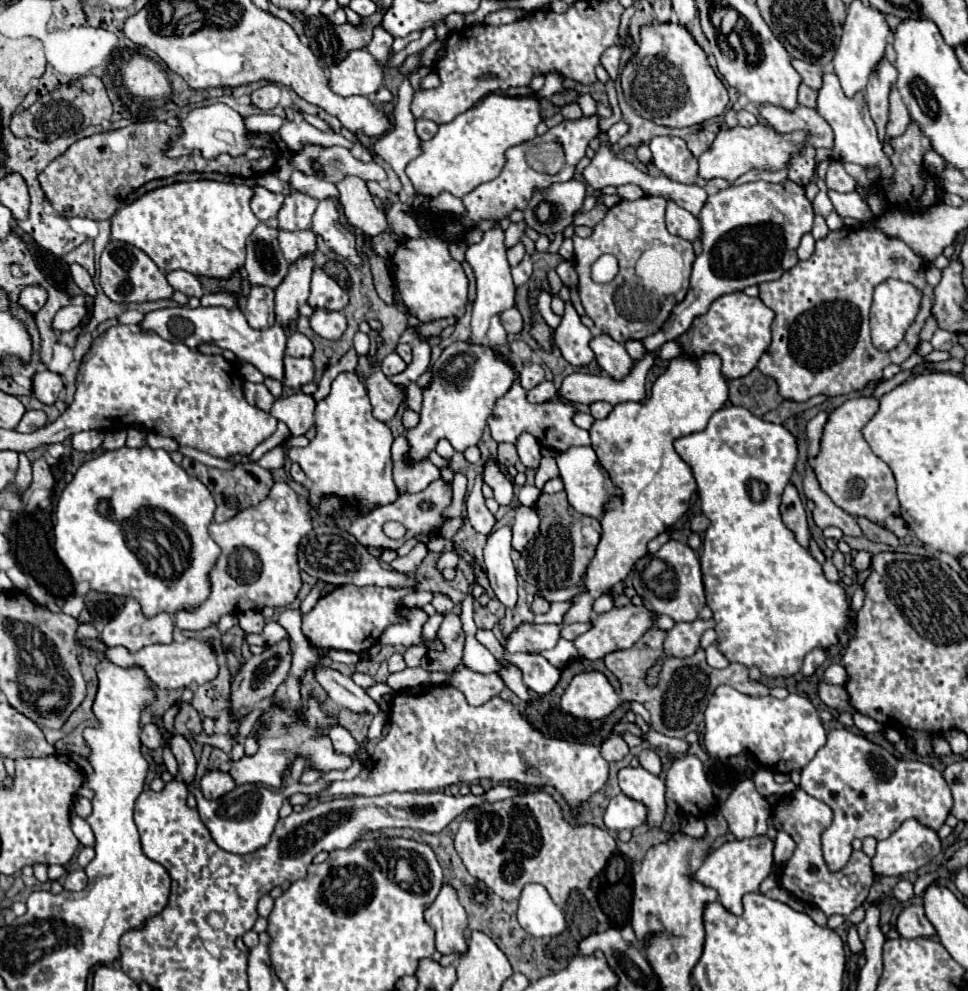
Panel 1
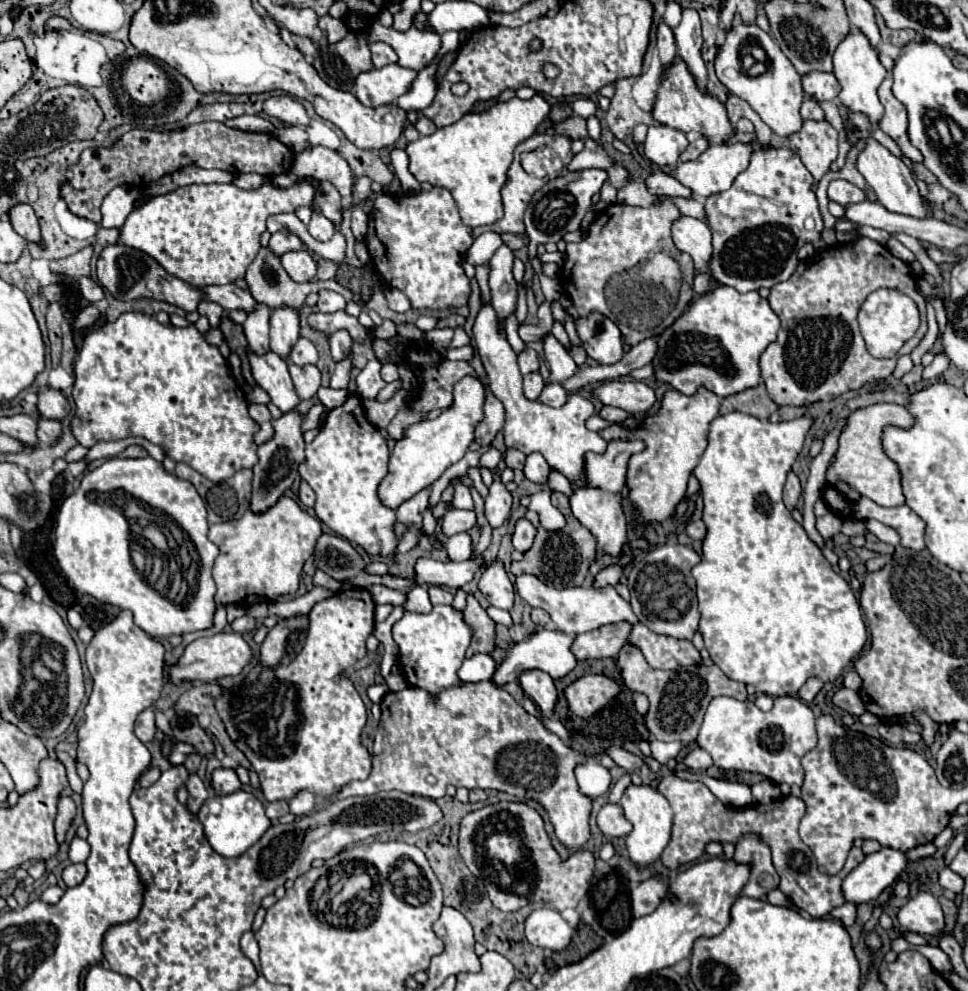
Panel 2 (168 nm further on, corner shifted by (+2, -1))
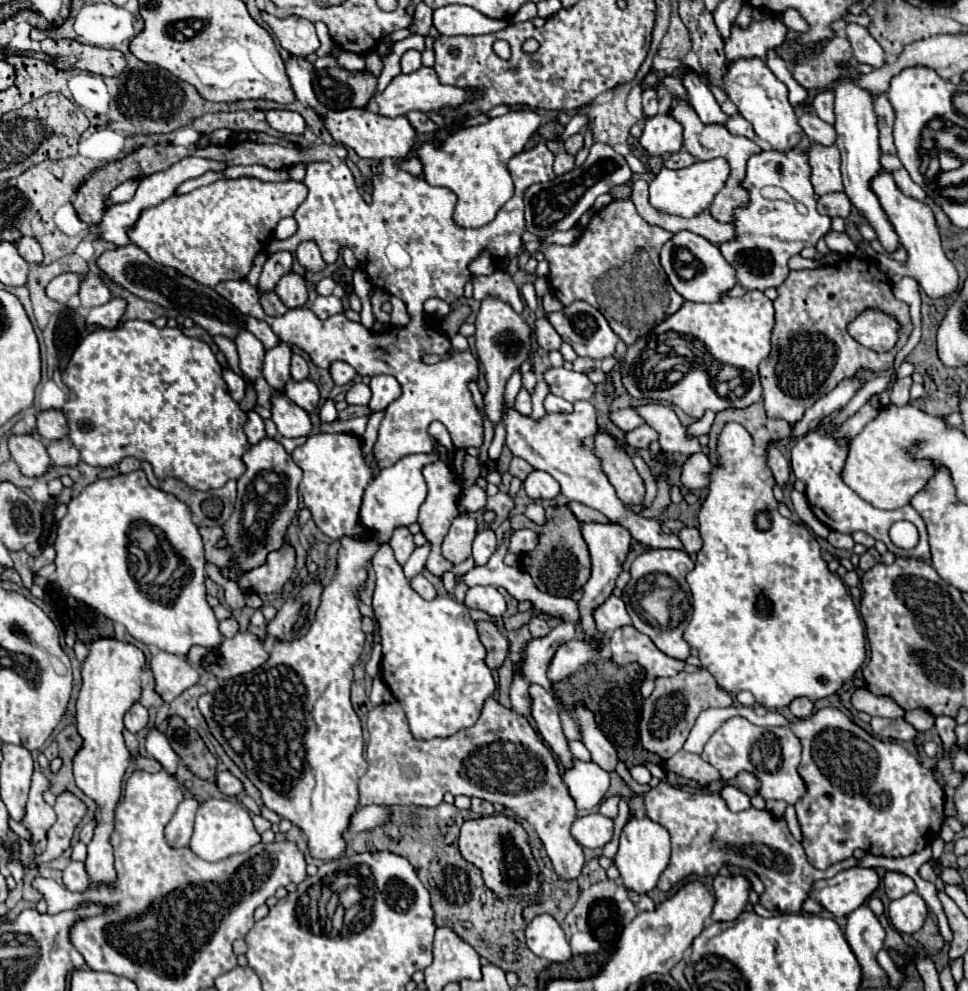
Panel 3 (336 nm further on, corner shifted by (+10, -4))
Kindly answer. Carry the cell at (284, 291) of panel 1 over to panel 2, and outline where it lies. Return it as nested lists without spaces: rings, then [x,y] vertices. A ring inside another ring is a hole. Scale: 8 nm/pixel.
[[[278,307],[272,309],[270,313],[270,349],[278,355],[282,355],[284,359],[288,359],[292,345],[298,341],[300,337],[300,315],[298,311],[294,311],[294,307]]]

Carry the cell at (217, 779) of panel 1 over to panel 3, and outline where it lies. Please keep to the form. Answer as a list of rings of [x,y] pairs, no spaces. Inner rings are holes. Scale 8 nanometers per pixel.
[[[218,772],[216,784],[218,784],[220,792],[226,794],[226,796],[238,796],[238,794],[244,792],[242,782],[234,774],[230,774],[230,772]]]

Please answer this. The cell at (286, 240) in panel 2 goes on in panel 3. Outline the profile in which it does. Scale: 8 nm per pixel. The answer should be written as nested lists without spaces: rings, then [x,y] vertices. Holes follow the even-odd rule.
[[[276,252],[272,254],[262,270],[260,282],[258,282],[258,290],[264,292],[272,292],[278,284],[278,280],[282,278],[282,274],[288,274],[292,270],[292,254],[290,252]]]

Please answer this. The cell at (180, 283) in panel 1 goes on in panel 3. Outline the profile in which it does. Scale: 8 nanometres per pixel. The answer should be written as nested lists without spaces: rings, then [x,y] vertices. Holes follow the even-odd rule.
[[[246,318],[246,328],[264,344],[266,350],[274,348],[280,344],[280,338],[270,330],[270,326],[262,320],[256,320],[256,318]]]

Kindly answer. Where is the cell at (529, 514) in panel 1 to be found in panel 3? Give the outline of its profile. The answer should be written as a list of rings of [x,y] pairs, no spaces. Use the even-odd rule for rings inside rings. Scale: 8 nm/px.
[[[516,530],[516,532],[512,532],[508,550],[514,552],[516,556],[524,556],[526,552],[534,550],[536,542],[538,542],[538,536],[534,534],[534,530]]]

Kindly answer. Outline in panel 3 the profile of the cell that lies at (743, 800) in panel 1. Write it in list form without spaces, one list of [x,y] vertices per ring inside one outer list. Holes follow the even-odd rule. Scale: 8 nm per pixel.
[[[718,876],[714,878],[714,910],[712,920],[714,922],[726,922],[738,918],[738,914],[744,912],[744,906],[748,904],[748,890],[750,882],[742,876]]]

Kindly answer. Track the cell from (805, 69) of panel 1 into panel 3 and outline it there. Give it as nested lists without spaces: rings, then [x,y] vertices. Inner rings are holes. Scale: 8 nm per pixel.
[[[822,92],[814,98],[814,110],[816,114],[828,122],[834,124],[834,94],[832,92]]]

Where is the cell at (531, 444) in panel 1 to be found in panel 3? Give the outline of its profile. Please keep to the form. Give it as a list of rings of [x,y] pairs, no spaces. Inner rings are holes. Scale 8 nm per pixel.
[[[534,470],[524,480],[524,490],[526,490],[528,498],[532,498],[532,500],[554,500],[560,494],[558,482],[554,482],[554,478],[550,474],[540,472],[540,470]]]

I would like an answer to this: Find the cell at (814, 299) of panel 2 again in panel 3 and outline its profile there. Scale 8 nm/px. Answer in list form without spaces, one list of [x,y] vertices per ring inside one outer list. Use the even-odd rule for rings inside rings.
[[[848,256],[832,266],[790,272],[786,282],[778,286],[774,308],[776,326],[770,340],[772,352],[760,362],[760,380],[768,418],[782,418],[790,426],[800,422],[806,408],[834,390],[840,380],[850,378],[860,370],[878,372],[892,368],[896,352],[904,348],[912,332],[908,304],[892,296],[890,280],[872,258]],[[866,308],[882,310],[900,324],[898,342],[892,350],[874,352],[848,334],[848,324]]]

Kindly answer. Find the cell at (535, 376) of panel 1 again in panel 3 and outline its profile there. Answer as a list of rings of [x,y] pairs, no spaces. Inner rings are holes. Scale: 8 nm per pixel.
[[[522,388],[516,396],[516,404],[514,408],[522,414],[522,416],[530,416],[530,410],[532,410],[532,402],[530,402],[530,394],[526,392],[526,388]]]

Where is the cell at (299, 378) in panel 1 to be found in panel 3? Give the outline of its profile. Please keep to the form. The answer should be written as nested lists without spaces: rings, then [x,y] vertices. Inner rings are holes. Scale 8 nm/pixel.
[[[290,380],[284,394],[306,412],[312,412],[318,408],[318,400],[320,400],[318,386],[312,380],[302,380],[302,382]]]

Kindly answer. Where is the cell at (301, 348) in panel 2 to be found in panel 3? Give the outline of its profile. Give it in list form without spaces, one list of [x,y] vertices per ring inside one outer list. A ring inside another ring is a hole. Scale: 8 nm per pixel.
[[[292,354],[292,378],[294,380],[308,378],[308,362],[300,354]]]

